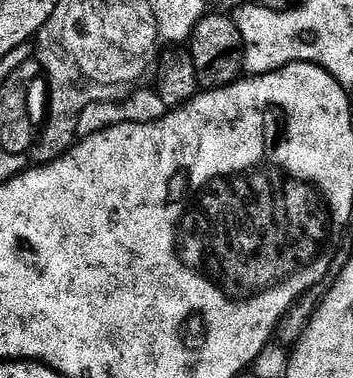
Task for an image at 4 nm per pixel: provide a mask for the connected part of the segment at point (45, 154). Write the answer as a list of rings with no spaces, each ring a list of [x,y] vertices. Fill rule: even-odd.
[[[50,20],[37,39],[34,58],[48,78],[48,116],[46,128],[41,129],[38,141],[31,148],[30,158],[35,165],[41,166],[58,160],[74,146],[77,141],[79,116],[90,103],[112,102],[123,97],[123,89],[110,83],[96,83],[77,75],[73,60],[63,51],[57,41],[58,22]],[[38,44],[38,48],[37,48]]]

